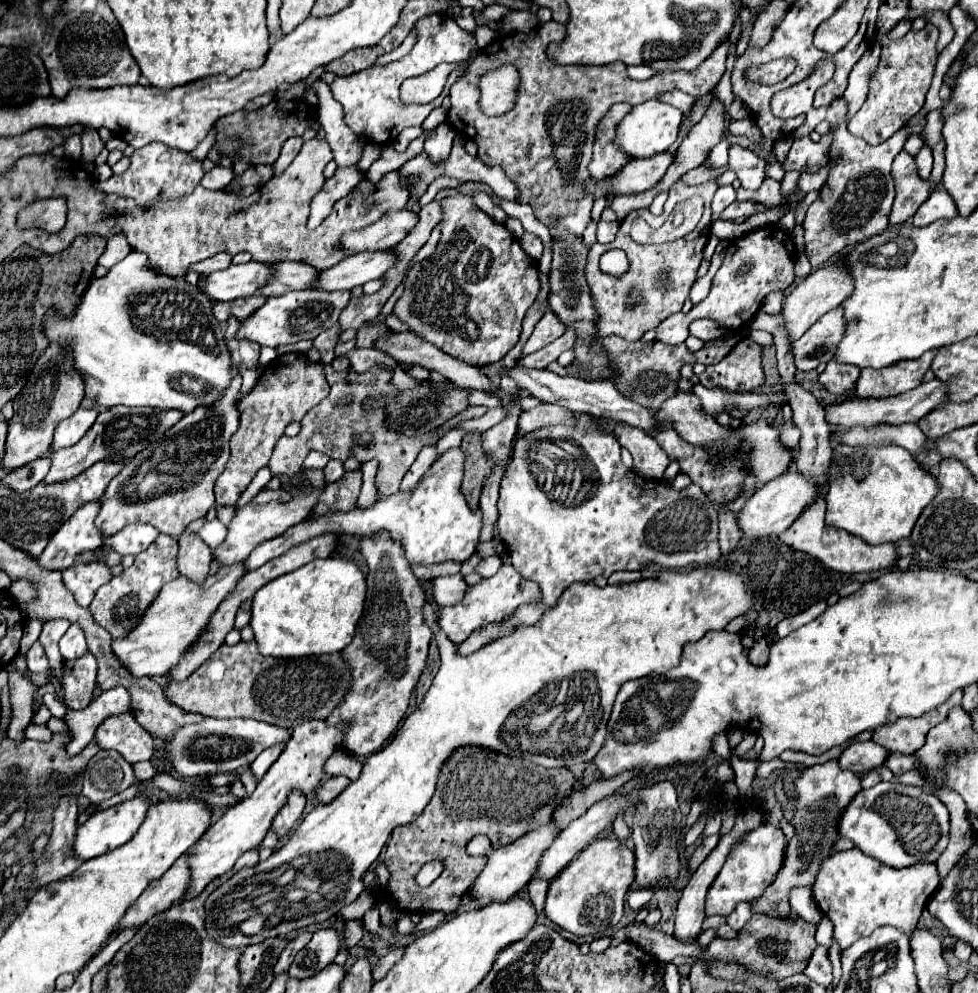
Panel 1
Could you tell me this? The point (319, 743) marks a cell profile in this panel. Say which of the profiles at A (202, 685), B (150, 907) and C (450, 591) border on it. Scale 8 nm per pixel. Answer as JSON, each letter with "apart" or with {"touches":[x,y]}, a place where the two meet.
{"A":{"touches":[306,722]},"B":{"touches":[188,877]},"C":"apart"}

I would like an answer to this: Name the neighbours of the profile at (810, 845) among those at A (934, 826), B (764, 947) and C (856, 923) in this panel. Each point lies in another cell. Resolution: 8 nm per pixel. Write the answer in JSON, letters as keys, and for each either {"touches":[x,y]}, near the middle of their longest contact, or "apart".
{"A":{"touches":[843,813]},"B":{"touches":[774,917]},"C":{"touches":[820,868]}}

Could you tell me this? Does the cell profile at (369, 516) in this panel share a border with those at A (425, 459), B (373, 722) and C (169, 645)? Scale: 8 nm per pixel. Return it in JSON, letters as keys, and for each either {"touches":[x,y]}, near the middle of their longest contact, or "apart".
{"A":{"touches":[420,478]},"B":{"touches":[391,538]},"C":{"touches":[244,566]}}

